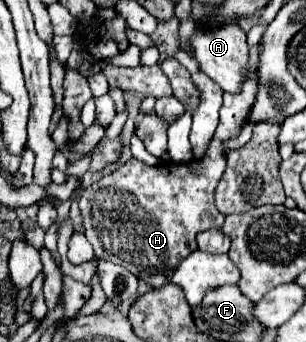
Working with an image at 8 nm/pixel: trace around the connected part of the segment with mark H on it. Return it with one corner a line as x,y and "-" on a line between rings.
260,43
249,50
249,62
246,69
246,77
242,81
242,87
238,93
224,93
224,105
220,109
220,125
214,133
214,139
202,159
194,159
190,163
160,163
154,167
148,167
146,163
132,159
124,163
120,169
116,169
110,175
104,175
100,181
84,187
78,197
78,207
82,213
82,225
84,235
94,247
94,255
118,265
130,265
130,271
150,285
150,287
162,287
170,281
170,271
186,257
190,251
196,249
196,235
204,229
220,229
224,223
224,215
214,205
214,189
218,181
224,175
226,159
220,153
222,143
234,135
238,135
246,121
246,111
250,111
250,103
254,103
254,91
258,89
255,72
259,65

